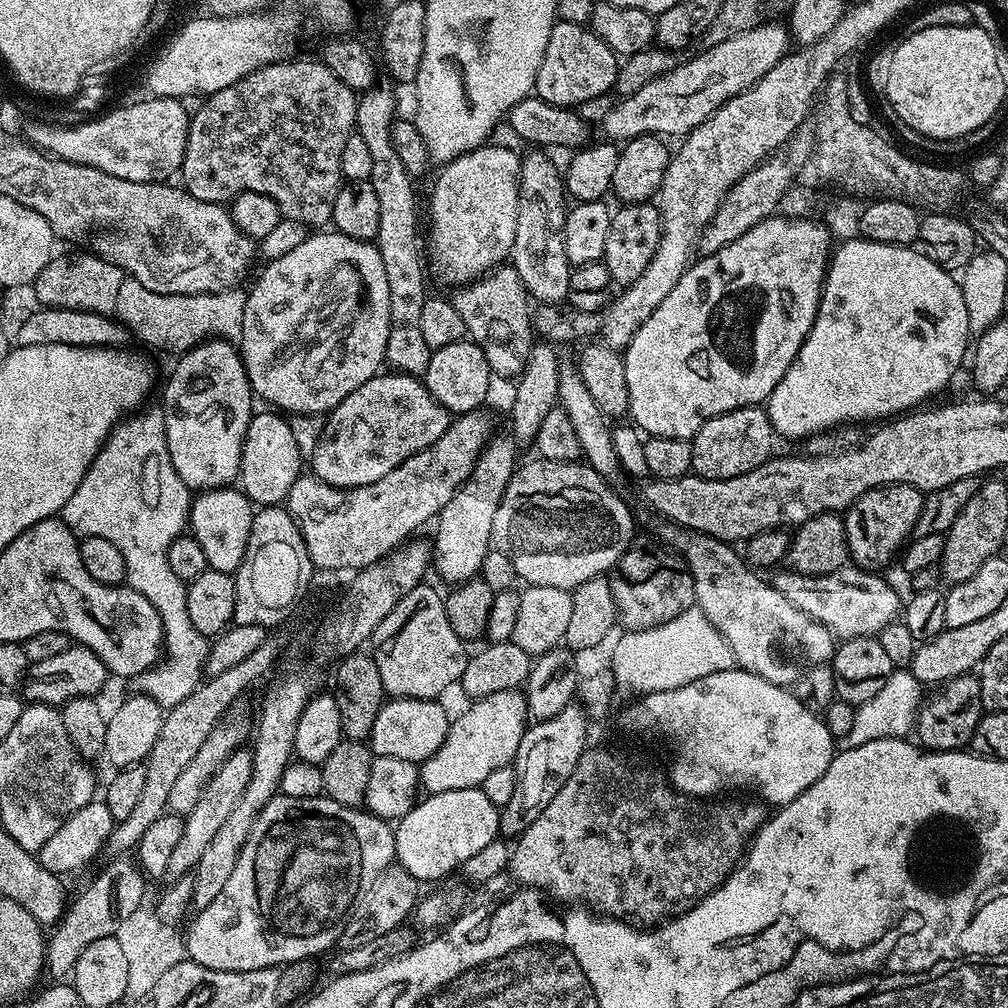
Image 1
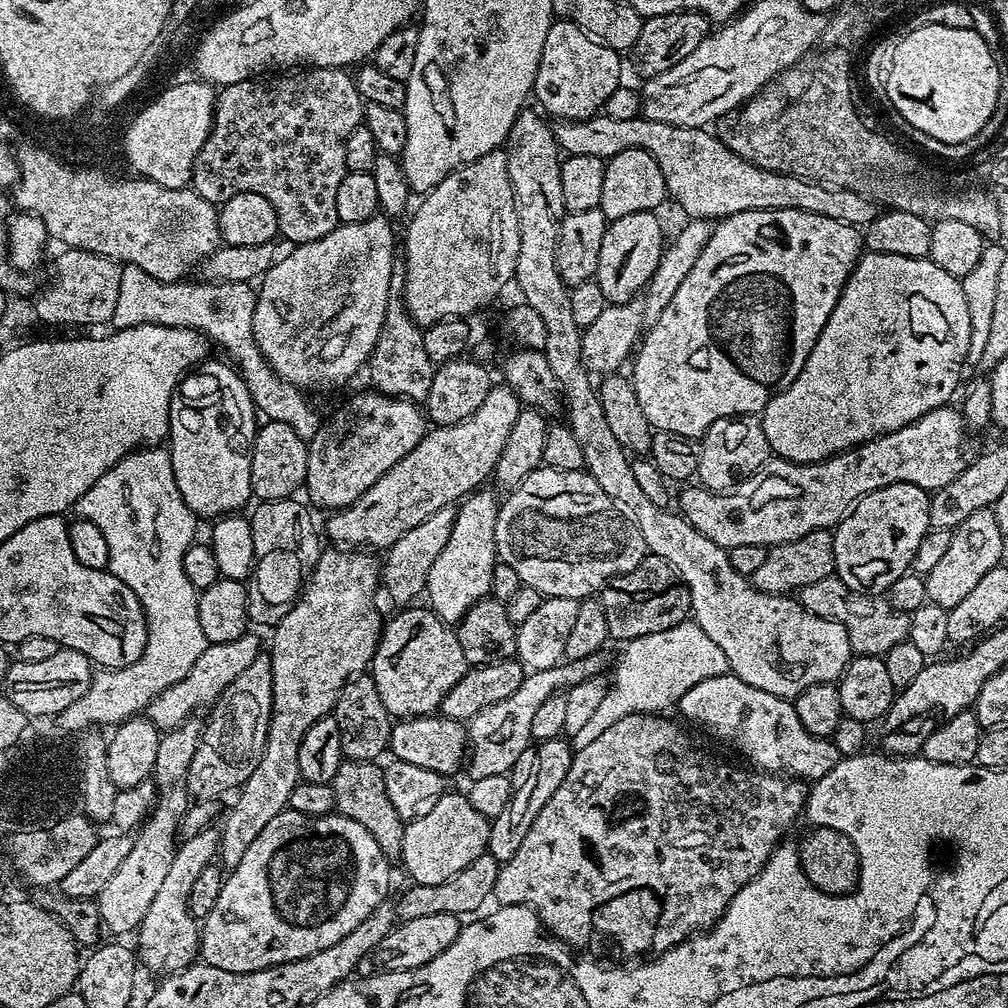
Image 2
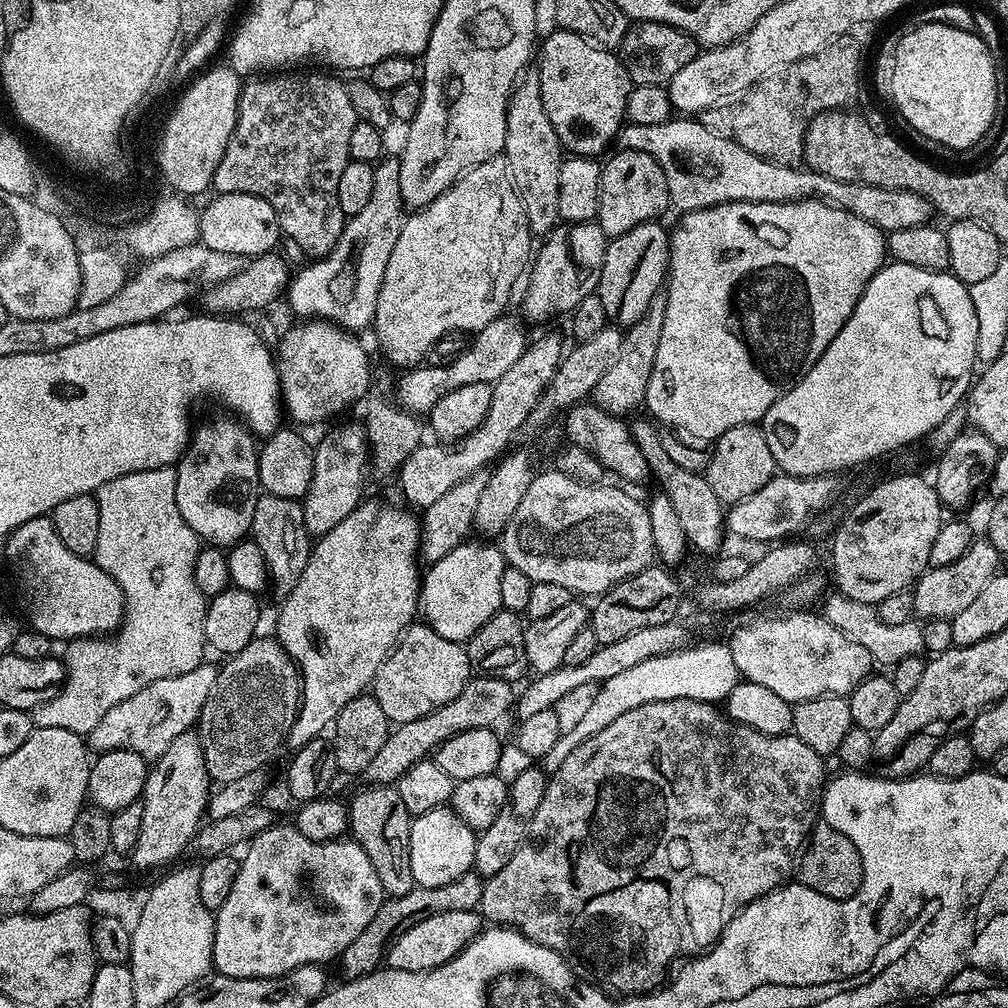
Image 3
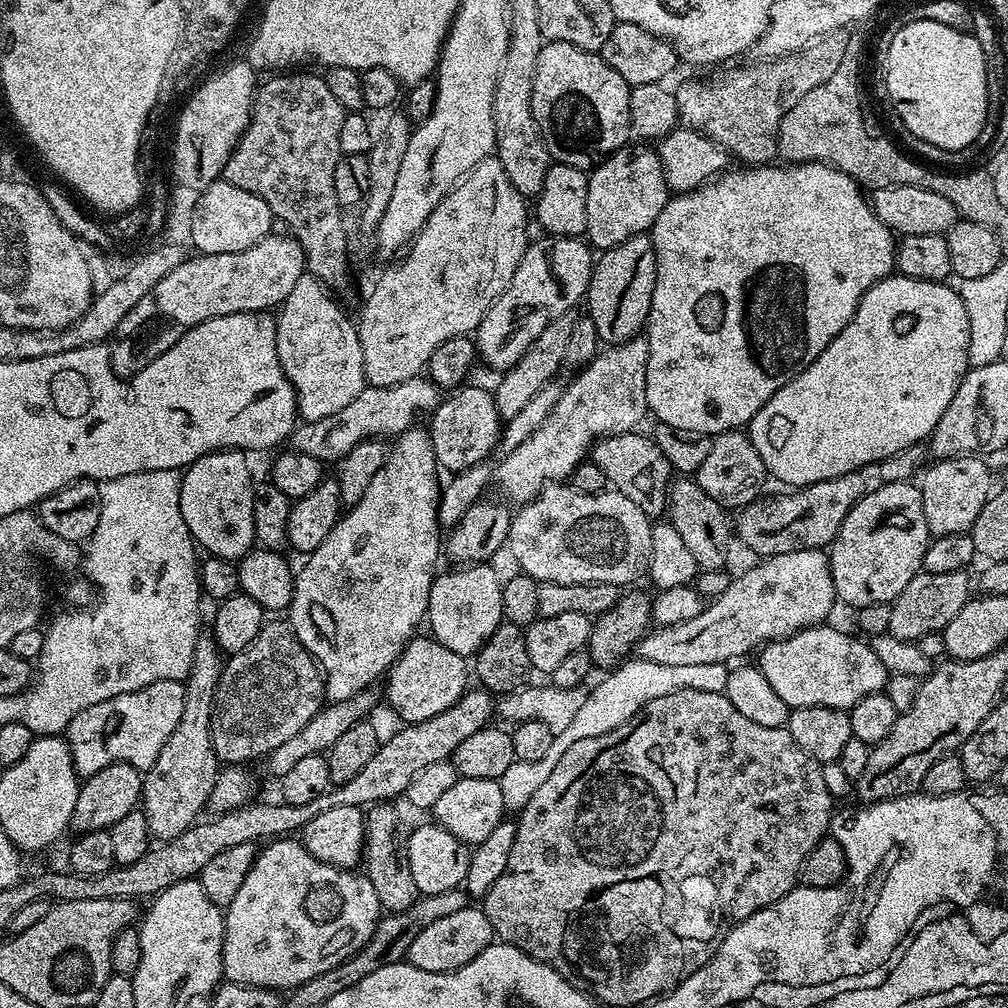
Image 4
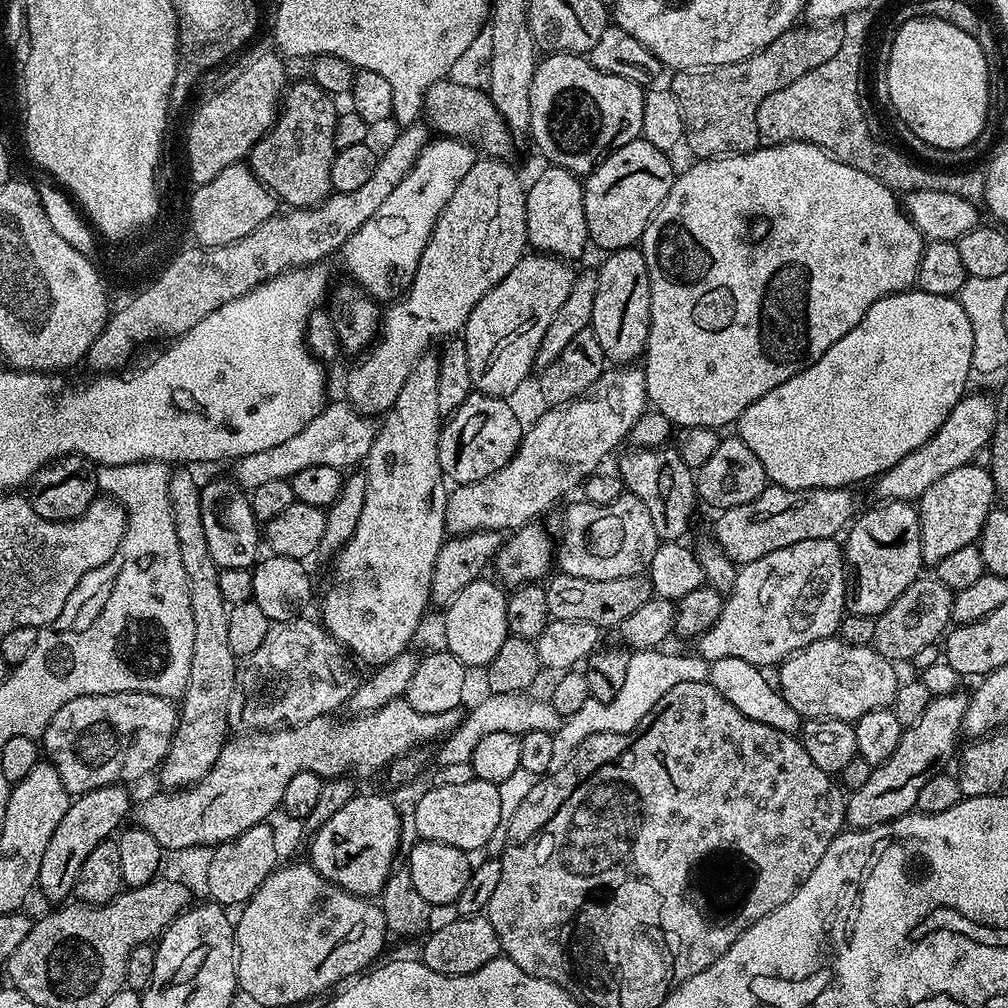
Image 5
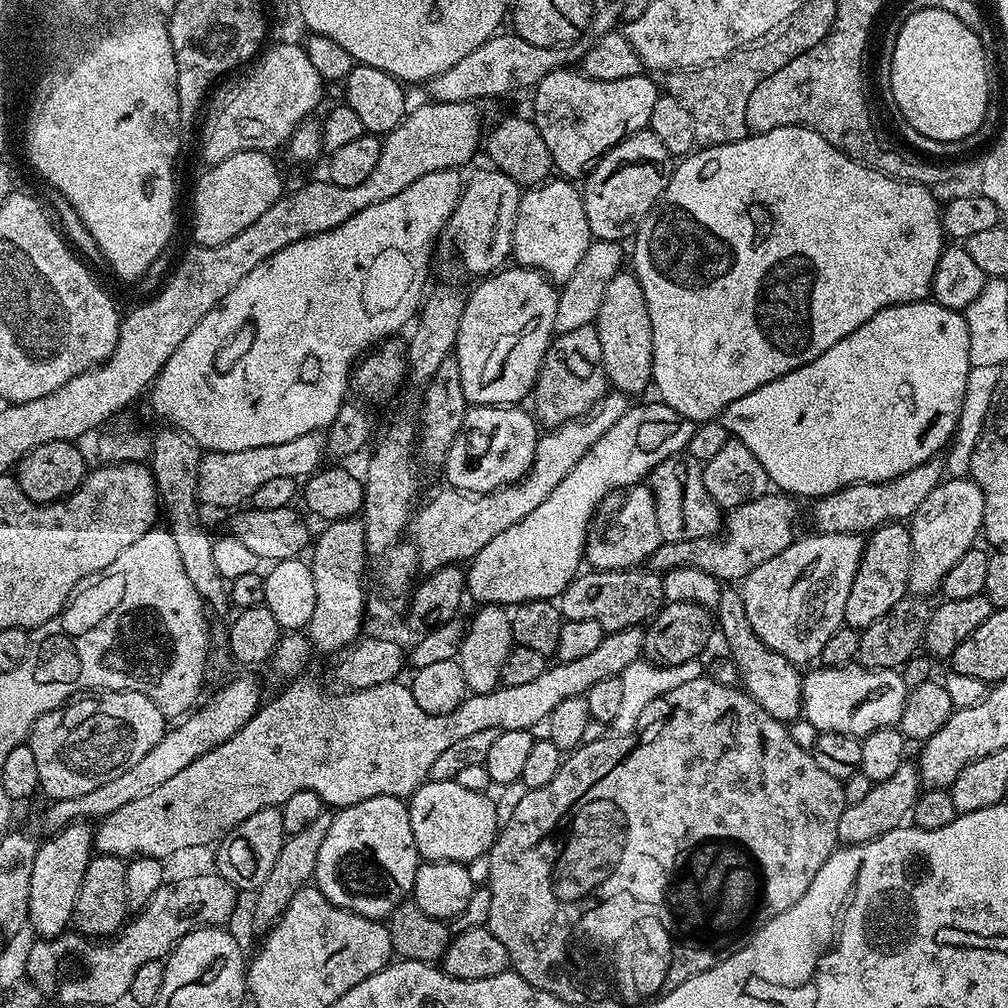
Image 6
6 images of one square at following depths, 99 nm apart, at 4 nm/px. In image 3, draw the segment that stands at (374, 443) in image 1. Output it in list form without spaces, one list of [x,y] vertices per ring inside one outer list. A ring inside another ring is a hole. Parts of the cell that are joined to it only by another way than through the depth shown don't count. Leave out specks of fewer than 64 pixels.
[[[344,424],[336,428],[324,444],[316,444],[312,457],[314,458],[314,474],[306,494],[302,498],[304,506],[304,525],[309,537],[324,536],[346,514],[350,514],[362,502],[364,492],[364,472],[366,461],[369,459],[368,434],[363,427],[356,424]]]

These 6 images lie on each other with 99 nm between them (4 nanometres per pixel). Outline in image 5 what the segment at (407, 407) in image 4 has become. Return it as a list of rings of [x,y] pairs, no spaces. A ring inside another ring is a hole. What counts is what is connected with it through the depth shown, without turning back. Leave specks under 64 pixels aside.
[[[325,403],[324,409],[315,416],[294,438],[286,438],[286,442],[278,446],[270,446],[270,450],[258,450],[258,454],[246,454],[235,461],[234,479],[241,488],[251,490],[266,482],[279,480],[291,481],[298,470],[306,470],[309,466],[334,466],[341,470],[351,469],[365,459],[370,446],[376,437],[377,421],[371,416],[357,412],[351,404]]]

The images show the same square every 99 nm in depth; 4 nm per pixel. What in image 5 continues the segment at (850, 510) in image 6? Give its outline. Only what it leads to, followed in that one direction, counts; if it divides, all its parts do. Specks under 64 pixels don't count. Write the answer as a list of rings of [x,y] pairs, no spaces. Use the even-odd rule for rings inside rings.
[[[965,394],[954,406],[954,410],[950,410],[946,422],[942,422],[942,426],[922,447],[906,454],[902,462],[898,462],[875,481],[879,499],[919,502],[926,494],[926,490],[930,490],[930,486],[938,482],[938,478],[946,478],[950,470],[958,470],[973,463],[977,459],[976,455],[991,445],[995,425],[996,400],[988,396]]]

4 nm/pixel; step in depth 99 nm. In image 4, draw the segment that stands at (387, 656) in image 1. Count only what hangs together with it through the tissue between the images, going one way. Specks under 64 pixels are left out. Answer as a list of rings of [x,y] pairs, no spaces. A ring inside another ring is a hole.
[[[417,634],[386,673],[388,704],[404,719],[405,725],[426,722],[458,702],[470,688],[468,676],[470,680],[470,664],[465,657],[454,654],[454,650],[442,646],[431,635]]]

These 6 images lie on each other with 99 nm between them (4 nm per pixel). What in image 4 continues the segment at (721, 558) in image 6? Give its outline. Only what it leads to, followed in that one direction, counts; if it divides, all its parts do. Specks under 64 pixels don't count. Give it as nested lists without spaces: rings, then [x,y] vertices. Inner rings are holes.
[[[918,443],[906,446],[906,450],[890,458],[850,470],[850,474],[842,474],[836,480],[823,480],[807,485],[803,490],[788,490],[785,496],[757,498],[739,509],[740,540],[750,551],[757,552],[760,558],[790,554],[803,548],[827,549],[838,534],[846,514],[854,510],[859,500],[866,498],[866,494],[874,494],[874,490],[882,490],[882,486],[911,481],[925,467],[929,456],[929,449]]]

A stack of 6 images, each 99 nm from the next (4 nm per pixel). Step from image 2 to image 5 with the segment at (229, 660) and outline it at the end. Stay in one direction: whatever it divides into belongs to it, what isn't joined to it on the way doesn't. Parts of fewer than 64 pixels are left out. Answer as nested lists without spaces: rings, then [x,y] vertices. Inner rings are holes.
[[[119,692],[109,696],[83,696],[66,702],[54,714],[51,722],[44,727],[42,752],[47,763],[58,770],[58,778],[62,778],[62,786],[73,796],[83,792],[101,788],[107,784],[118,784],[136,780],[147,772],[155,773],[163,762],[176,732],[178,708],[175,703],[161,696],[145,692]]]

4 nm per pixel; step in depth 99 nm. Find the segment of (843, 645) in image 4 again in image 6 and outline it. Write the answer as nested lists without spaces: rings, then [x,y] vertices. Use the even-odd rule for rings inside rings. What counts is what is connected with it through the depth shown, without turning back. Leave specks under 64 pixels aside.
[[[859,662],[840,664],[837,668],[816,666],[809,676],[803,677],[801,686],[802,716],[816,728],[817,733],[833,736],[863,738],[879,728],[891,728],[899,725],[902,718],[902,706],[908,697],[908,688],[902,682],[895,668],[866,668]]]

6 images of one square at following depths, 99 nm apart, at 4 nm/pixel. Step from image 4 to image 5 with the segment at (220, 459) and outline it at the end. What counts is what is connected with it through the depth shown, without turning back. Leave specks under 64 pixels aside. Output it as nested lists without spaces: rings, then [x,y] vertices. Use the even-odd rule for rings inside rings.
[[[235,479],[212,480],[208,485],[205,483],[201,487],[200,501],[202,527],[206,530],[210,558],[214,558],[217,568],[252,568],[261,555],[262,532],[255,514],[252,513],[249,493],[241,488]]]

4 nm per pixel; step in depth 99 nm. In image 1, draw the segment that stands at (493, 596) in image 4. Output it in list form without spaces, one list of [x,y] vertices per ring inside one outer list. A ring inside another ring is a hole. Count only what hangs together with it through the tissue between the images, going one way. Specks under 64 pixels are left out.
[[[493,435],[482,450],[478,462],[472,468],[467,482],[446,502],[440,515],[434,521],[436,527],[436,548],[434,544],[434,572],[445,580],[445,585],[455,586],[463,580],[471,580],[477,575],[492,544],[494,514],[506,494],[506,486],[516,473],[518,445],[511,435]]]

